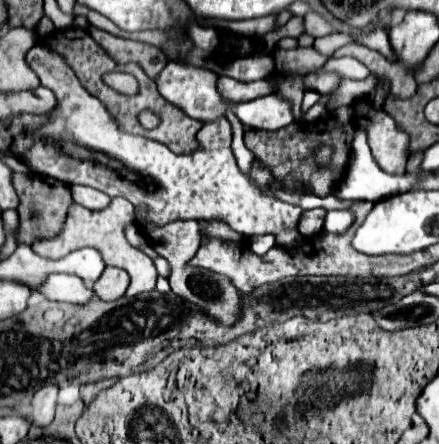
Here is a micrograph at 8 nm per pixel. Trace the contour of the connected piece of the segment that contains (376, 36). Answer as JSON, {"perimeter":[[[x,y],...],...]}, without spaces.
{"perimeter":[[[375,28],[373,32],[369,32],[369,34],[361,36],[361,38],[357,38],[357,42],[363,44],[363,46],[373,48],[373,50],[377,50],[377,52],[381,52],[387,60],[393,60],[393,58],[395,58],[393,52],[391,52],[391,46],[389,46],[387,30],[383,30],[383,28]]]}

